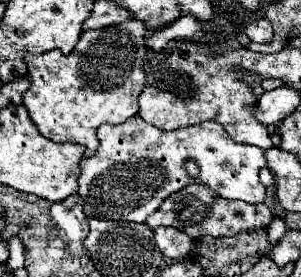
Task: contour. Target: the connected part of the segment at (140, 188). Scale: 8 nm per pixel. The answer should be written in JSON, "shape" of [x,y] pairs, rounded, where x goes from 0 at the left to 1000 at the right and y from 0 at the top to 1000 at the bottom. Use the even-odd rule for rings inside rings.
{"shape":[[[445,415],[399,451],[339,451],[326,466],[332,531],[306,567],[272,574],[272,588],[266,588],[272,625],[259,646],[259,661],[266,661],[259,704],[279,718],[279,769],[292,783],[478,805],[532,747],[532,733],[551,711],[598,690],[625,661],[684,668],[691,682],[718,690],[744,718],[797,718],[817,733],[870,733],[877,726],[884,682],[857,646],[864,610],[884,603],[877,545],[857,531],[837,531],[837,523],[784,516],[777,502],[764,502],[764,487],[744,473],[744,458],[724,437],[671,437],[658,451],[591,466],[585,480],[538,480],[518,466],[512,473],[492,473],[492,466],[505,466],[505,458],[485,451],[485,437],[465,415]],[[631,567],[645,567],[645,581],[664,603],[658,639],[631,639],[611,610],[611,574],[631,574]]]}

